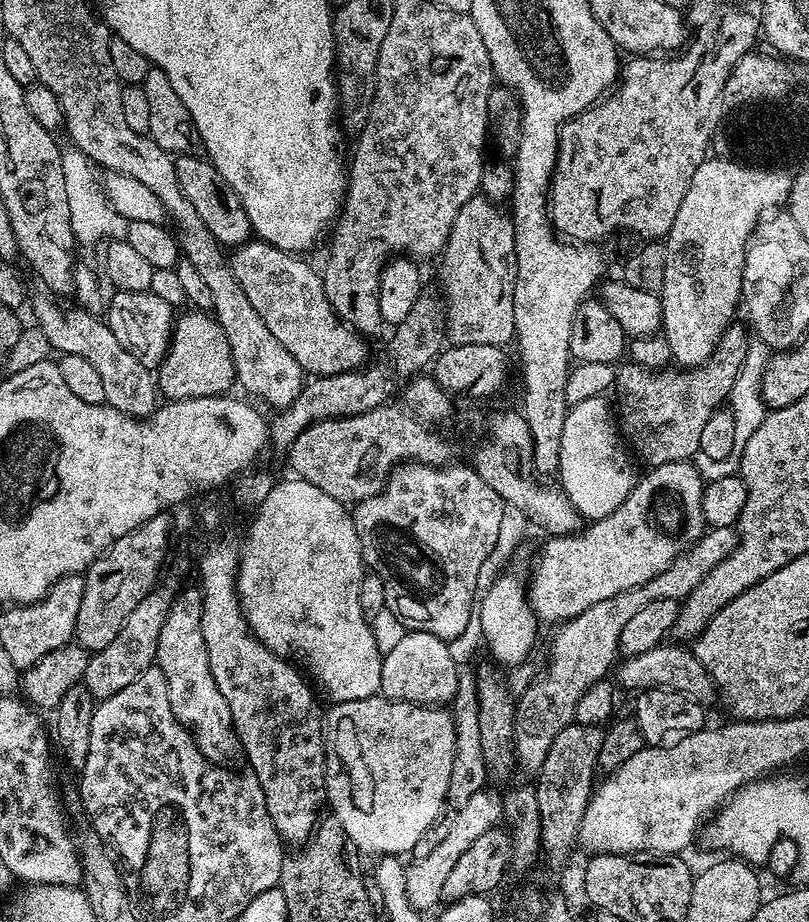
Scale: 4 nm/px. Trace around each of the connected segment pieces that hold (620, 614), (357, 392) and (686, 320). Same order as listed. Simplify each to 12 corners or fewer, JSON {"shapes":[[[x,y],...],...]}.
{"shapes":[[[709,527],[662,574],[563,621],[516,706],[516,762],[539,772],[642,606],[677,602],[734,549]],[[386,369],[312,376],[268,420],[280,454],[309,425],[385,403]],[[715,156],[663,241],[662,335],[689,369],[733,323],[785,176]]]}

